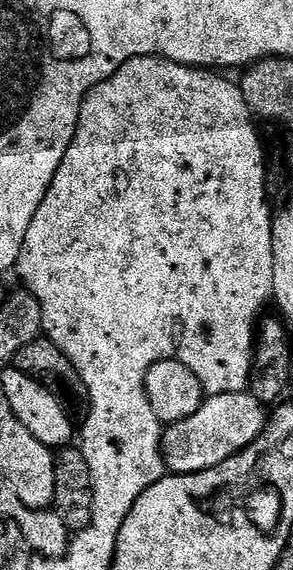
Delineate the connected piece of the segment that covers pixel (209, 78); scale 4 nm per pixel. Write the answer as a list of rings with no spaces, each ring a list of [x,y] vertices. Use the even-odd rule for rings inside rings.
[[[135,57],[127,61],[125,65],[114,75],[110,75],[110,79],[106,79],[102,83],[98,83],[84,97],[84,102],[80,108],[80,118],[76,124],[76,134],[70,143],[70,147],[66,151],[66,155],[62,159],[62,163],[58,167],[58,171],[54,175],[52,185],[46,191],[46,195],[42,199],[42,207],[38,207],[38,211],[34,215],[34,219],[30,223],[30,231],[26,231],[26,239],[24,246],[20,252],[20,260],[18,262],[18,274],[24,280],[23,288],[36,296],[40,303],[41,309],[44,312],[46,322],[46,337],[47,340],[53,341],[54,344],[63,351],[70,359],[70,363],[74,363],[74,367],[78,367],[78,375],[82,375],[82,379],[88,388],[89,411],[84,418],[82,427],[82,443],[80,450],[84,458],[90,465],[92,477],[92,517],[91,523],[100,525],[100,533],[108,533],[108,541],[112,541],[112,546],[117,547],[118,535],[121,533],[122,525],[126,521],[126,516],[133,509],[134,503],[137,502],[138,495],[144,490],[148,490],[154,482],[161,480],[166,473],[163,454],[163,424],[154,414],[154,409],[150,405],[149,397],[146,395],[144,380],[150,371],[150,367],[154,367],[154,363],[159,361],[178,360],[186,367],[190,367],[190,371],[194,371],[194,375],[198,375],[198,379],[204,385],[205,390],[211,396],[226,395],[227,393],[243,393],[249,388],[252,380],[252,367],[254,364],[254,346],[256,344],[256,335],[258,332],[258,322],[261,320],[262,314],[265,312],[264,304],[273,300],[272,288],[274,287],[274,251],[272,250],[272,222],[274,220],[274,209],[268,206],[268,181],[264,178],[264,145],[260,142],[260,133],[252,126],[254,122],[254,114],[249,109],[246,99],[242,95],[239,84],[235,80],[227,81],[227,76],[221,75],[219,72],[210,69],[197,69],[194,65],[179,65],[173,61],[167,61],[164,57]],[[124,457],[132,457],[132,465],[140,465],[140,469],[136,469],[136,485],[116,485],[116,477],[120,477],[120,473],[112,473],[112,465],[116,465],[116,469],[120,469],[120,465],[124,465]]]

